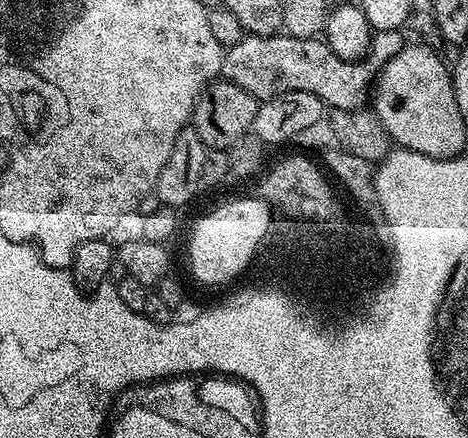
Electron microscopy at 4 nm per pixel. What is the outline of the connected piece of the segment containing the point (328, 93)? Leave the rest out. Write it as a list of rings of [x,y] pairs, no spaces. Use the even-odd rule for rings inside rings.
[[[402,29],[375,32],[370,39],[368,60],[357,61],[340,59],[340,55],[336,55],[336,51],[332,51],[325,40],[318,37],[291,37],[285,31],[277,31],[270,36],[244,35],[223,52],[221,76],[236,87],[243,88],[259,102],[292,91],[308,91],[331,110],[352,111],[367,104],[376,71],[382,69],[388,59],[395,57],[401,49],[406,48],[408,41],[402,35]]]

